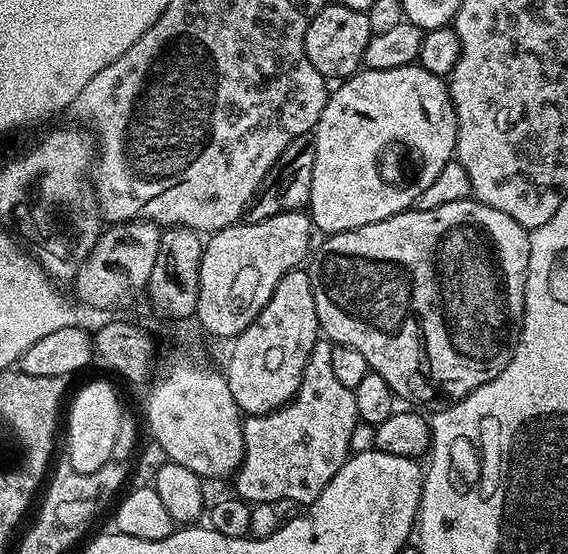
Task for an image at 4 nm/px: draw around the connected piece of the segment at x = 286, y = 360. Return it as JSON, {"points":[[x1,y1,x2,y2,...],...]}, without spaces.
{"points":[[294,268,281,278,269,302,231,344,225,375,229,394,233,394,240,413,260,416,288,404,301,386,309,354,313,354,313,346,320,338,310,271]]}

